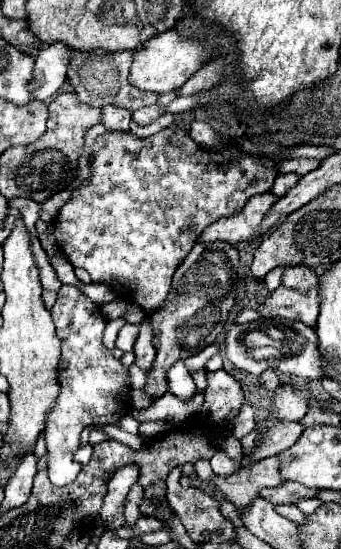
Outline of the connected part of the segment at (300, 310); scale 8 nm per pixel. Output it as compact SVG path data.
M319 282L307 290L307 294L279 286L275 292L269 294L269 298L259 306L259 314L265 318L281 316L289 320L299 320L305 326L315 326L315 320L319 316Z

